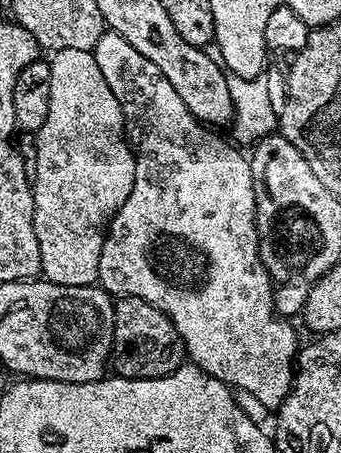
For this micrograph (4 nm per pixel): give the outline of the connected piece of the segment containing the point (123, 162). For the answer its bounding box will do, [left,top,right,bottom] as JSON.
[32,49,135,287]

